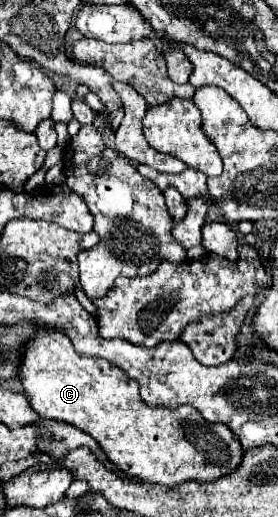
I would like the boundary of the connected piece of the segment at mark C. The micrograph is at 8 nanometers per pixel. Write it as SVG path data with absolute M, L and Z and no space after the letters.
M41 330L35 340L27 344L23 354L21 380L29 394L31 406L37 410L39 416L69 422L71 426L93 436L105 456L115 464L115 468L119 468L131 478L139 478L143 482L159 482L167 486L175 486L189 480L209 484L237 470L243 460L245 450L227 426L207 422L191 406L179 406L175 410L147 406L139 396L137 382L131 380L127 372L109 364L103 358L87 358L77 354L73 350L71 340L57 330Z

